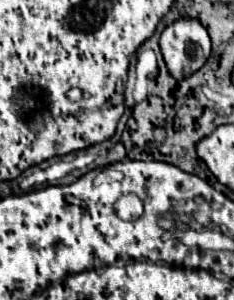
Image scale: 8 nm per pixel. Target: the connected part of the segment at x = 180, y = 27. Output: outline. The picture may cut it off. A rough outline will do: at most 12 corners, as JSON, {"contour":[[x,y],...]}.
{"contour":[[197,18],[161,34],[161,54],[181,80],[199,70],[211,40]]}

